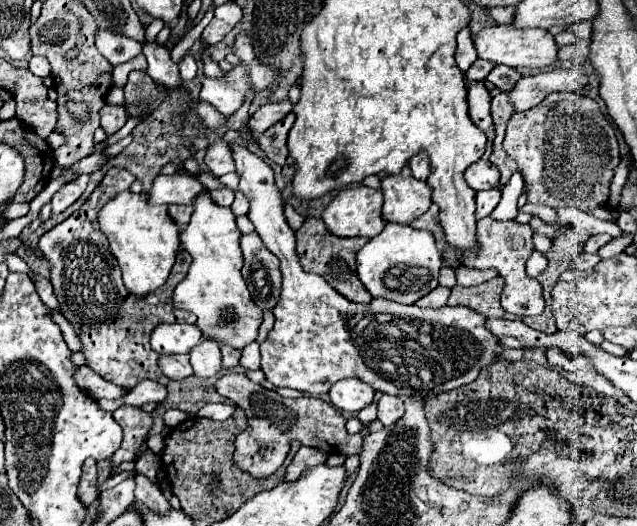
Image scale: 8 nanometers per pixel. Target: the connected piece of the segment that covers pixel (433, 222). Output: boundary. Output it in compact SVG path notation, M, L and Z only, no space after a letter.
M432 204L426 214L422 214L422 216L416 218L416 220L412 220L410 226L412 226L412 228L430 230L430 232L434 234L436 242L438 242L438 248L440 248L440 250L444 248L444 234L442 234L442 226L438 224L438 206L436 206L436 204Z

